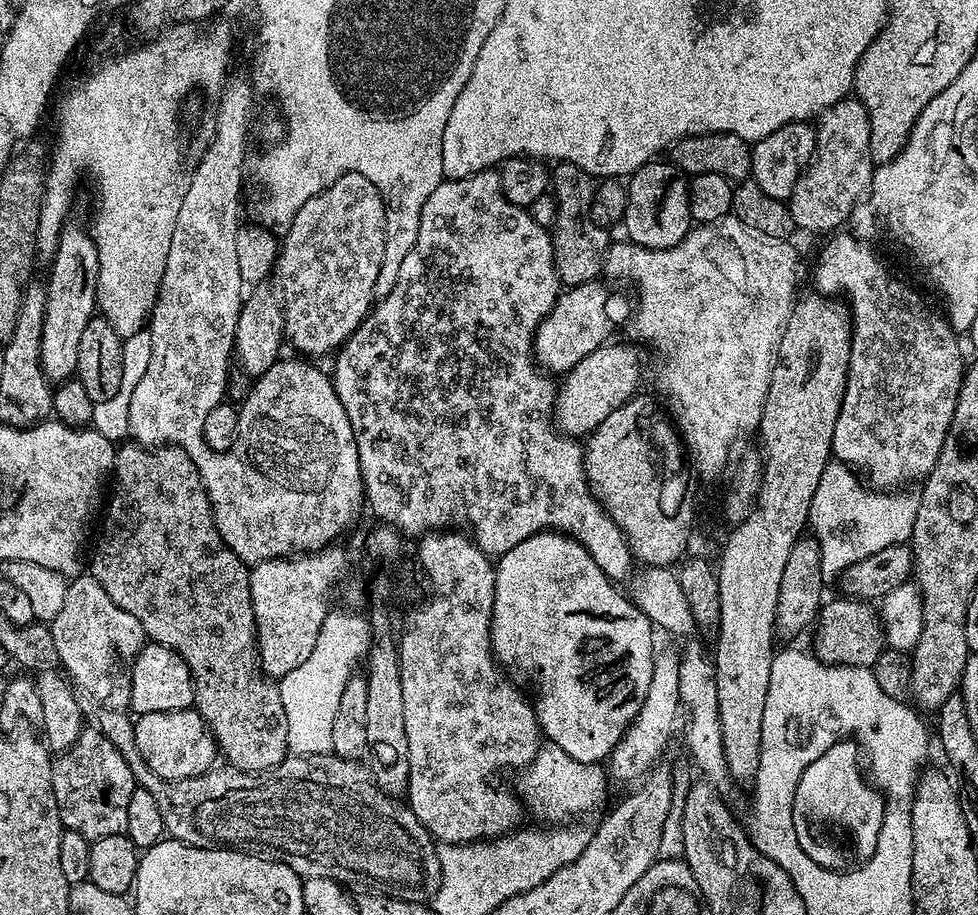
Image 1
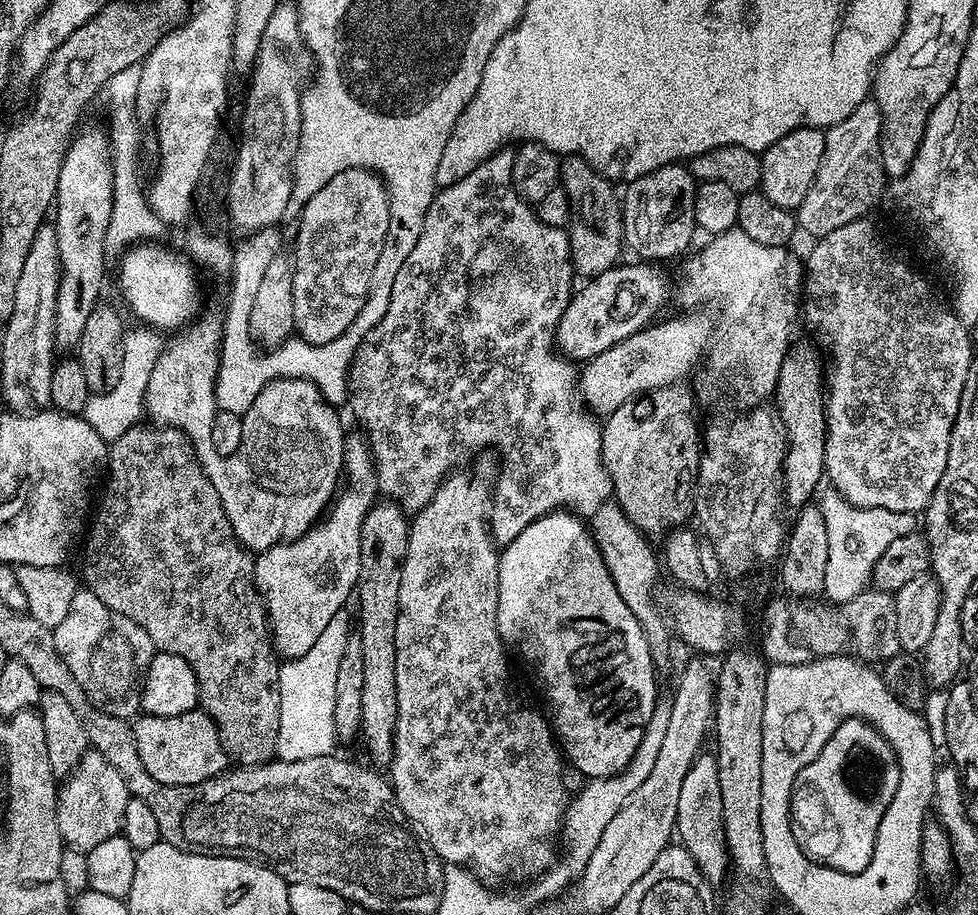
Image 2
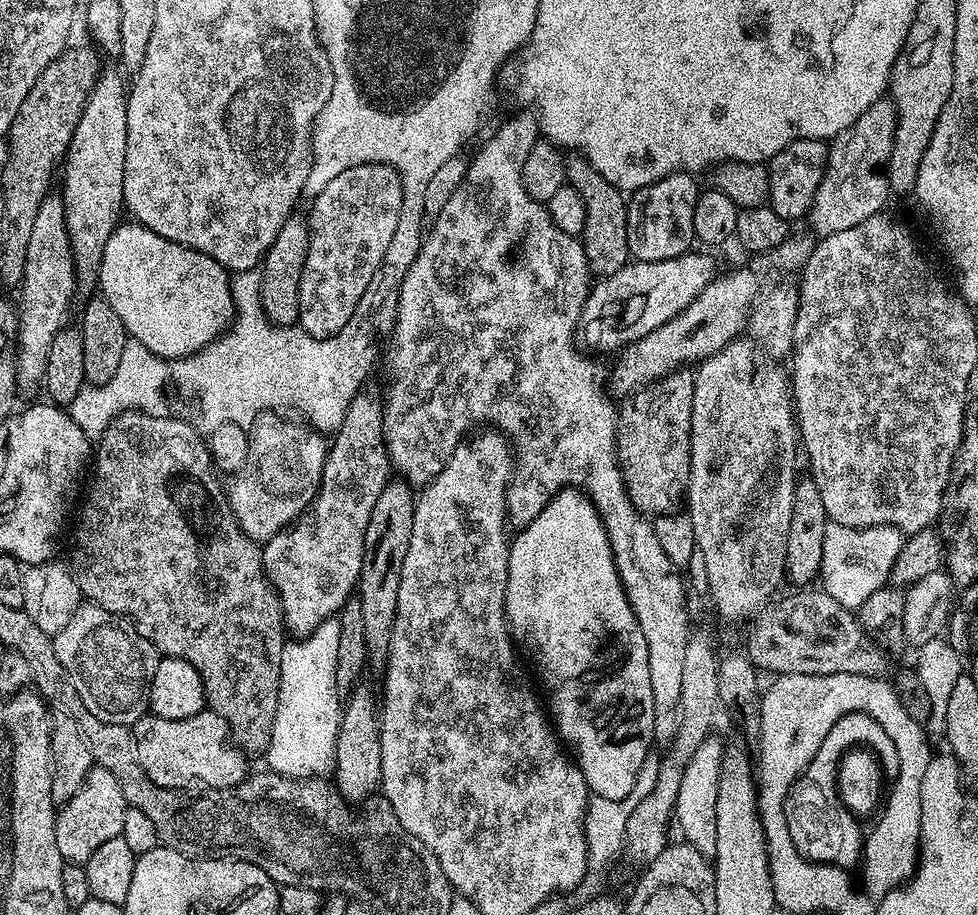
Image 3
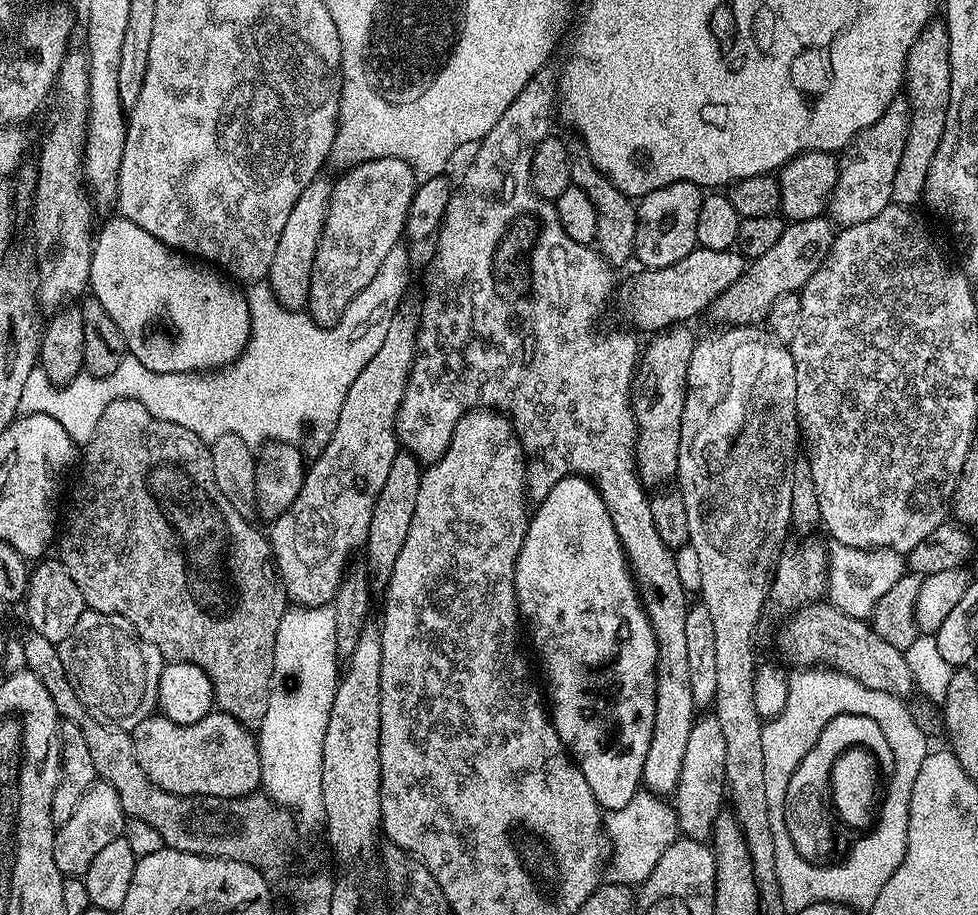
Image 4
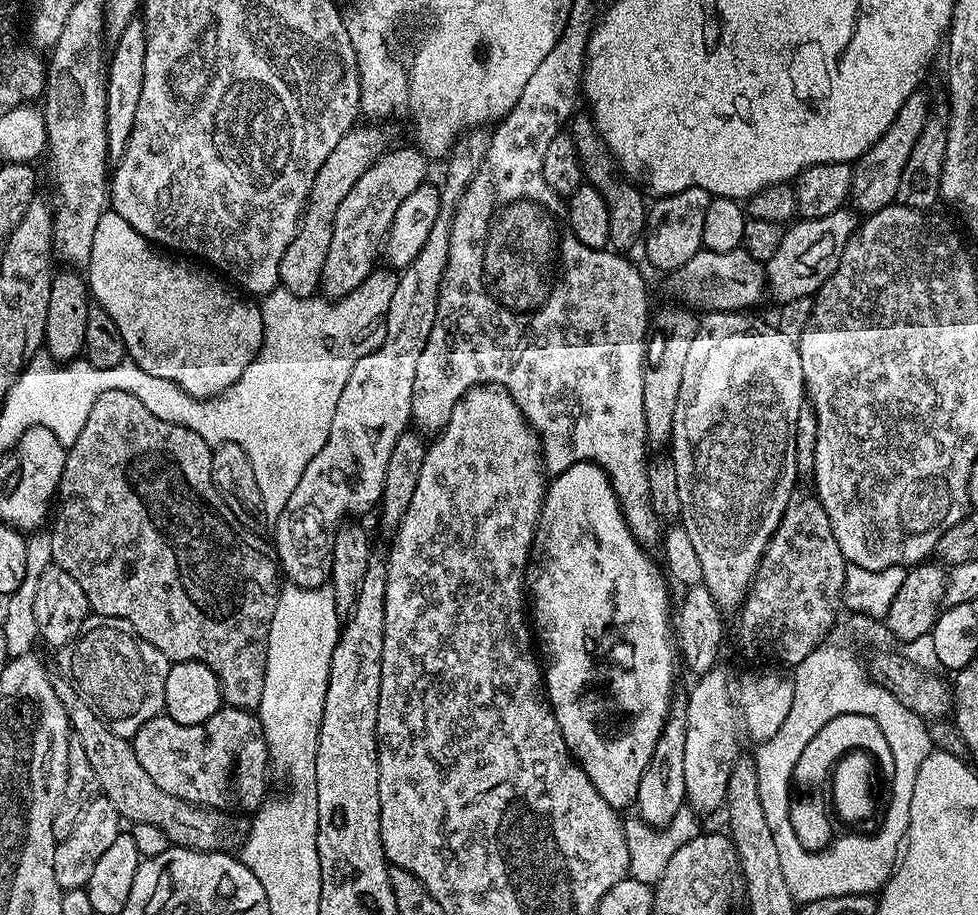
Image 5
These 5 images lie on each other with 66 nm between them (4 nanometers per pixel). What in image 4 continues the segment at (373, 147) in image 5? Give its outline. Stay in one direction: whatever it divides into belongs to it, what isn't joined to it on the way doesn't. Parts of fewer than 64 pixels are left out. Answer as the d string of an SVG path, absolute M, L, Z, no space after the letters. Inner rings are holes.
M317 178L302 190L298 202L294 202L294 210L290 210L290 218L286 218L282 236L278 239L277 249L274 250L273 261L270 262L266 282L272 287L276 301L286 310L298 312L308 307L308 290L310 274L314 270L314 258L318 254L318 242L322 238L322 230L328 203L332 197L333 181Z

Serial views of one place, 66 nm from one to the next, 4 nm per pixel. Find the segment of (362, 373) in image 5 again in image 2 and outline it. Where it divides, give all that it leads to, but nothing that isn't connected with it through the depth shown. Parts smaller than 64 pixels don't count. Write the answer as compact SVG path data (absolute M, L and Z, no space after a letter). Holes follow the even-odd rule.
M349 435L345 442L344 463L346 483L342 491L332 500L326 515L316 521L308 532L296 540L274 545L273 548L255 557L254 582L264 598L264 609L268 612L268 626L272 630L272 646L284 660L297 660L318 642L322 630L326 630L334 614L345 611L347 600L353 599L358 570L360 569L360 531L366 514L378 500L376 487L376 463L372 460L372 450L363 435Z

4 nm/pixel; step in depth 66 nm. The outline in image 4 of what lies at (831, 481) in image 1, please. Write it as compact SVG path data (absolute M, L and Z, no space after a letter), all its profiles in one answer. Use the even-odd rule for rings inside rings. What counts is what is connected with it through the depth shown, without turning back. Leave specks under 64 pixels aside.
M833 543L829 547L828 557L828 591L826 594L829 603L841 609L843 613L850 614L851 617L869 619L873 610L876 609L879 598L882 598L883 594L886 594L894 586L894 583L906 574L907 568L905 555L892 549L873 549L870 551Z

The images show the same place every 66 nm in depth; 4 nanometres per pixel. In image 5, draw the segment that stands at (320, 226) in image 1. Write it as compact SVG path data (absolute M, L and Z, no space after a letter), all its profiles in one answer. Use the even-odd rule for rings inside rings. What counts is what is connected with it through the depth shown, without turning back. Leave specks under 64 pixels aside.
M412 147L413 149L394 148L385 151L384 155L377 158L368 167L366 174L362 174L362 178L358 178L358 182L354 182L354 186L350 186L350 194L346 194L346 198L342 198L342 206L338 206L338 214L334 214L332 233L330 234L330 250L326 254L326 266L322 266L322 278L320 279L320 288L329 301L335 302L343 299L344 296L349 296L373 272L375 264L372 263L376 260L376 252L378 256L390 226L394 222L394 214L398 214L398 206L402 206L402 202L410 194L414 194L414 190L418 190L420 184L425 183L427 176L424 175L428 172L429 157L415 147Z

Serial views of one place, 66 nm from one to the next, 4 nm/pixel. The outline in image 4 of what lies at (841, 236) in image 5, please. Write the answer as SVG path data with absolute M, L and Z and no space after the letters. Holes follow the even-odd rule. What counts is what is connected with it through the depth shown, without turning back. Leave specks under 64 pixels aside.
M824 216L789 223L775 246L767 254L762 254L762 258L751 261L745 267L743 276L738 278L738 282L734 282L734 286L727 288L715 300L710 316L713 316L720 326L763 325L775 300L780 300L791 292L792 295L799 293L800 289L806 286L806 282L810 282L810 278L820 269L826 254L831 250L833 239L833 221Z

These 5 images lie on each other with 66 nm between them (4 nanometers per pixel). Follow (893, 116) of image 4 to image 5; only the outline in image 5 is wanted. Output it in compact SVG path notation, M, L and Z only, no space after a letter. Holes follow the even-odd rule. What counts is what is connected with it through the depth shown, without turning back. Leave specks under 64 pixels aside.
M917 90L914 94L910 94L910 98L906 98L902 110L898 110L896 120L888 127L886 134L882 134L882 138L878 138L878 142L874 142L874 146L870 146L870 150L863 152L860 159L855 161L852 169L850 200L853 205L857 204L855 207L861 213L862 211L864 214L878 212L895 201L898 182L902 182L902 170L906 170L910 150L929 119L928 100L923 96L923 91Z

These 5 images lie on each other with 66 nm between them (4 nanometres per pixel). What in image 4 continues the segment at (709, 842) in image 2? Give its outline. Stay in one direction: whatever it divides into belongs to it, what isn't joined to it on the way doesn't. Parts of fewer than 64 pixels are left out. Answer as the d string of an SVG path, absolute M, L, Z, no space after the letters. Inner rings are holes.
M714 718L697 719L690 730L690 742L682 758L682 774L674 793L674 811L679 831L689 840L707 841L712 826L720 817L726 804L726 738L722 738L722 726Z

